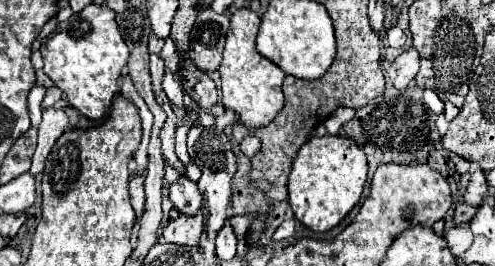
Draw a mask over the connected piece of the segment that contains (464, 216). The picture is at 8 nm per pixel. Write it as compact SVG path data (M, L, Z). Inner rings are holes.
M460 202L460 204L456 206L456 210L454 210L454 222L456 222L456 224L470 222L472 216L476 216L476 212L478 212L476 206L470 206L470 204L466 204L466 202Z

